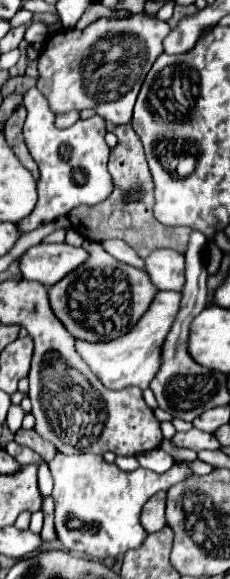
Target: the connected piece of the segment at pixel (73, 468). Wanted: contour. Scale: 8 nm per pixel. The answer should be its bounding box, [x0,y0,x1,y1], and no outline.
[48,453,190,559]

